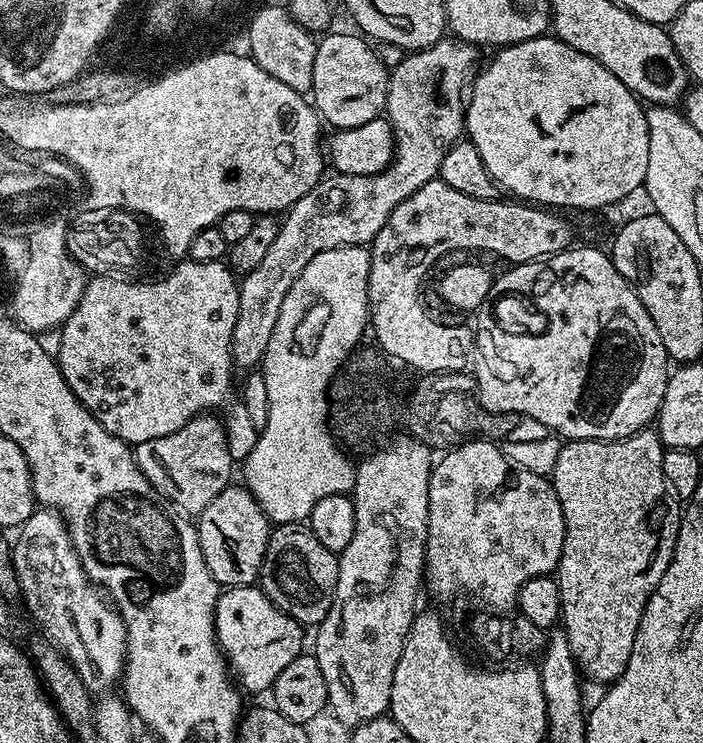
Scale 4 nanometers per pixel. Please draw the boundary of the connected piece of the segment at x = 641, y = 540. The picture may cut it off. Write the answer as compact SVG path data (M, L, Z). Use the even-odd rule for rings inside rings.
M652 426L621 440L569 440L561 445L552 464L550 483L564 515L562 554L554 573L560 587L562 626L570 638L577 669L603 686L610 686L630 662L638 622L642 622L646 602L662 582L678 542L678 534L650 534L644 524L646 510L656 502L662 482L666 482L666 474L662 474L666 449Z

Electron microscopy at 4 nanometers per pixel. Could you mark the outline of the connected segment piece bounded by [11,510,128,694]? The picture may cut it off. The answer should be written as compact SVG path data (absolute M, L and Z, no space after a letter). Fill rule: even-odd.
M37 510L25 524L20 525L15 536L16 544L14 540L11 545L12 565L18 574L22 604L28 607L29 614L36 619L35 627L60 647L61 654L72 663L74 670L78 670L78 678L86 682L89 692L104 694L114 689L112 687L115 684L117 687L124 674L124 655L128 649L126 626L107 595L91 583L84 573L82 562L72 545L68 525L55 510Z

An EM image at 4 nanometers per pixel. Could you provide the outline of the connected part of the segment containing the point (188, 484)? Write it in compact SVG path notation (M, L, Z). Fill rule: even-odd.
M201 414L190 422L186 422L186 426L174 430L174 434L166 434L162 438L154 438L150 442L142 442L135 445L134 448L136 464L140 468L141 474L156 487L159 495L166 500L172 501L177 508L188 514L199 514L202 510L206 510L206 506L210 506L210 502L214 502L214 498L218 493L222 489L229 487L231 481L228 479L232 476L234 461L228 449L226 424L221 417L219 420L216 416L219 415Z

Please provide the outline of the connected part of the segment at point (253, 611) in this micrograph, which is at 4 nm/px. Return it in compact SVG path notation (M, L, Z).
M259 586L225 587L216 599L216 640L228 662L229 673L245 693L267 693L271 689L278 674L305 651L304 632L305 625L278 610Z

